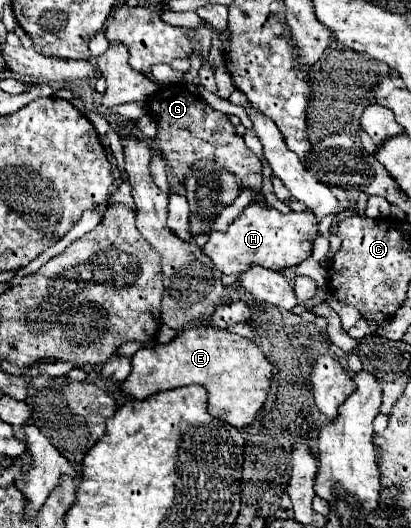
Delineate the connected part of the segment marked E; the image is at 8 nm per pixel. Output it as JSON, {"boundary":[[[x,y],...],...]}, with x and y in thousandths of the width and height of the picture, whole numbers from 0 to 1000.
{"boundary":[[[457,621],[409,652],[350,655],[321,674],[321,705],[297,727],[311,761],[341,761],[380,742],[487,727],[506,742],[506,784],[560,807],[599,807],[642,769],[657,739],[662,689],[603,640],[535,621]]]}

